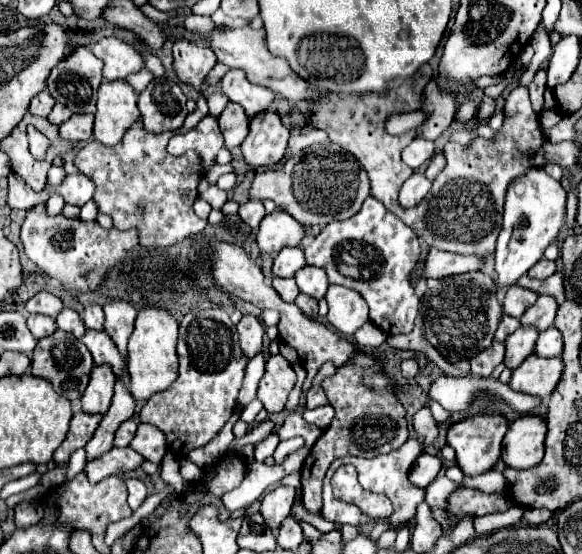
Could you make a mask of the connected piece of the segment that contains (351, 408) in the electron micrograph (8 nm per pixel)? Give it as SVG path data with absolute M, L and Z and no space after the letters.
M361 351L343 367L337 369L337 373L323 381L323 389L327 393L329 403L335 409L333 423L329 429L321 435L321 439L313 445L311 457L305 461L301 469L301 497L309 511L321 509L321 481L337 457L345 455L363 455L363 457L377 457L383 453L389 453L393 449L399 449L409 439L409 425L405 419L405 407L401 405L399 397L393 393L393 387L375 391L369 385L363 385L365 369L381 371L377 363L373 363L369 357L365 357Z

